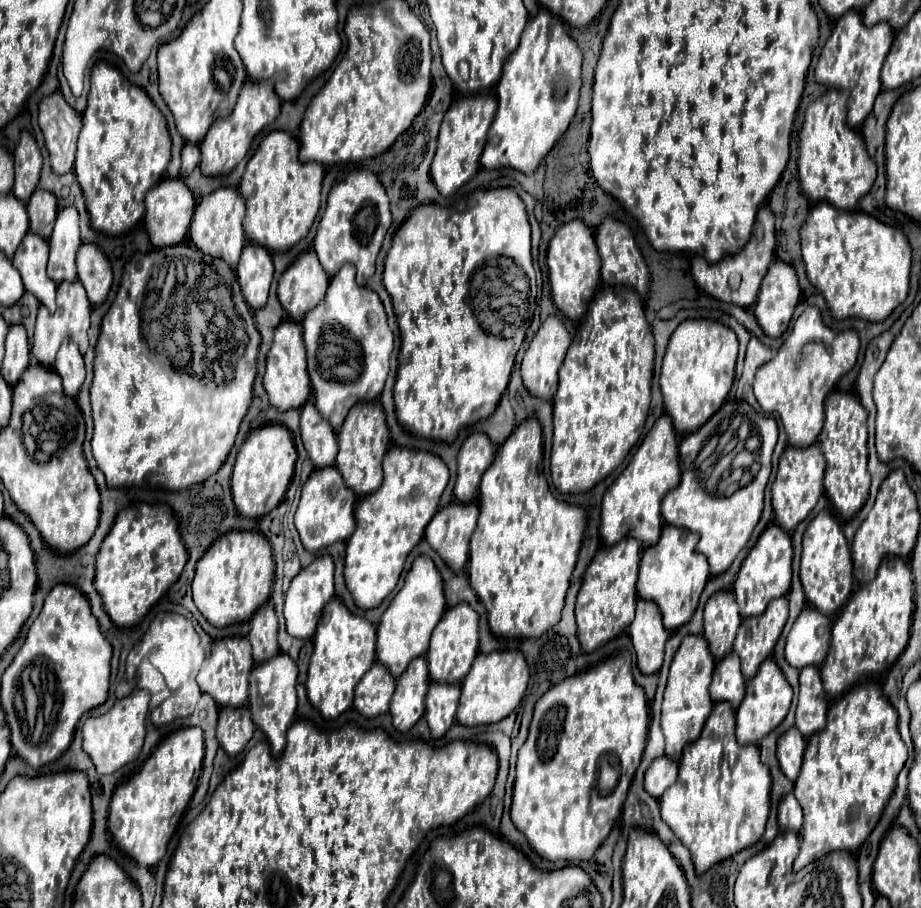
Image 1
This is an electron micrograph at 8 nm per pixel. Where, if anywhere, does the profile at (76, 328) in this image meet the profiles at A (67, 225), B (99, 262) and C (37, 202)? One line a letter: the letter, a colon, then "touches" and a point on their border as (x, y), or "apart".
A: touches (67, 281)
B: touches (85, 292)
C: apart

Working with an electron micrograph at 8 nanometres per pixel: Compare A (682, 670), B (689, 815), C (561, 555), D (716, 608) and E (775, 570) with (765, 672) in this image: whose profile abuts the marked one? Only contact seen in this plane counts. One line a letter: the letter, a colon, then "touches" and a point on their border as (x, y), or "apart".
A: apart
B: touches (735, 734)
C: apart
D: apart
E: apart

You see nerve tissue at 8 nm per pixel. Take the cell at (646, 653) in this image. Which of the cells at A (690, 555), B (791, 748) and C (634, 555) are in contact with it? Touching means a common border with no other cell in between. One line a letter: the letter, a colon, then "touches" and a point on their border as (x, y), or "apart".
A: touches (659, 610)
B: apart
C: touches (634, 614)

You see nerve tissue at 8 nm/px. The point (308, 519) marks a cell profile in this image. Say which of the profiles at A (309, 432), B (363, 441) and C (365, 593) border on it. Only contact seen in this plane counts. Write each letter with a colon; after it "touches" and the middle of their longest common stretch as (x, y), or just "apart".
A: touches (325, 467)
B: touches (345, 483)
C: touches (353, 521)

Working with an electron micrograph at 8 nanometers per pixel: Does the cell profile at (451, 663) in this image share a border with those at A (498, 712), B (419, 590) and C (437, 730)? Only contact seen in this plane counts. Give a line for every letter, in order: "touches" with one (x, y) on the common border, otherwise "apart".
A: touches (470, 668)
B: touches (432, 632)
C: touches (444, 683)

